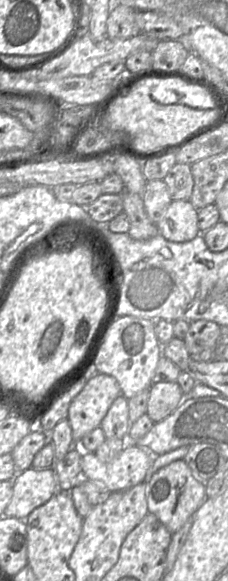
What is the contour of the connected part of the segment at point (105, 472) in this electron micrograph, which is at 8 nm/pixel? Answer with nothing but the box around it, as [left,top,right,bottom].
[81,444,152,492]

